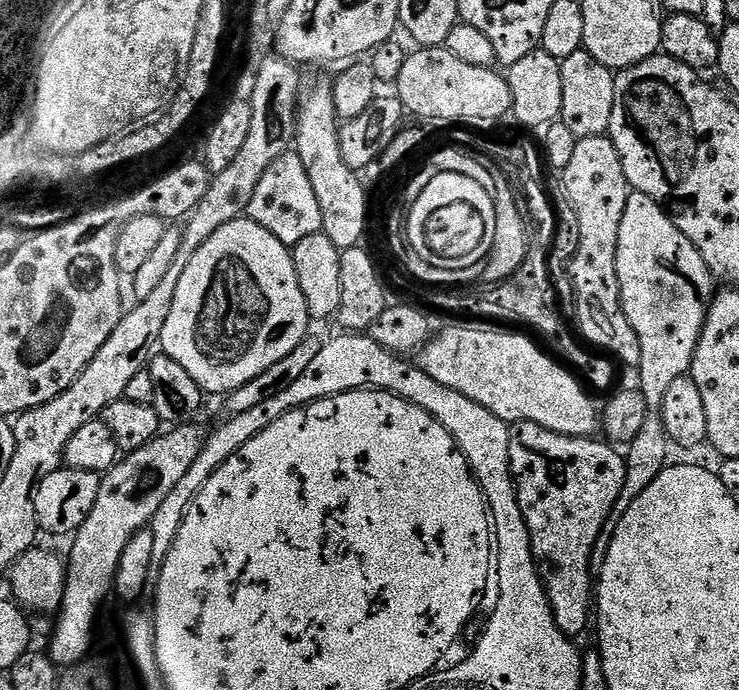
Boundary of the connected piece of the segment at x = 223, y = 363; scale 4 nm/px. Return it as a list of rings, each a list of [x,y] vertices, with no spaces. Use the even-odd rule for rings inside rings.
[[[241,218],[234,222],[226,222],[226,226],[222,226],[222,230],[210,234],[205,245],[198,250],[198,254],[194,254],[194,258],[190,258],[190,266],[186,266],[186,270],[182,270],[182,279],[178,282],[178,290],[174,290],[174,306],[170,306],[170,315],[166,317],[166,326],[162,326],[160,348],[163,355],[174,358],[174,362],[179,362],[186,369],[186,374],[190,374],[190,378],[194,378],[194,382],[198,382],[198,386],[203,392],[227,394],[246,386],[246,382],[250,382],[250,378],[258,378],[258,374],[270,370],[270,366],[274,366],[274,362],[282,362],[282,358],[286,358],[286,354],[290,354],[303,342],[304,337],[309,335],[308,324],[310,325],[310,317],[306,298],[302,295],[302,286],[298,286],[298,270],[294,270],[289,245],[278,242],[278,238],[274,238],[274,234],[270,234],[270,230],[258,226],[258,222]]]

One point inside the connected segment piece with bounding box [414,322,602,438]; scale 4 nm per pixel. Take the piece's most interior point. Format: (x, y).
(510, 375)

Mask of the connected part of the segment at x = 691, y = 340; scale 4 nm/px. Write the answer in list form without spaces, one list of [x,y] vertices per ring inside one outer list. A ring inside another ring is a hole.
[[[629,191],[626,202],[626,214],[622,214],[622,222],[618,226],[618,286],[622,310],[638,338],[640,347],[640,384],[638,390],[646,398],[649,413],[659,413],[662,402],[666,398],[666,390],[670,390],[674,378],[689,375],[692,359],[708,317],[708,305],[714,295],[714,277],[702,254],[674,226],[667,212],[654,202],[654,198],[646,198],[646,194]]]

